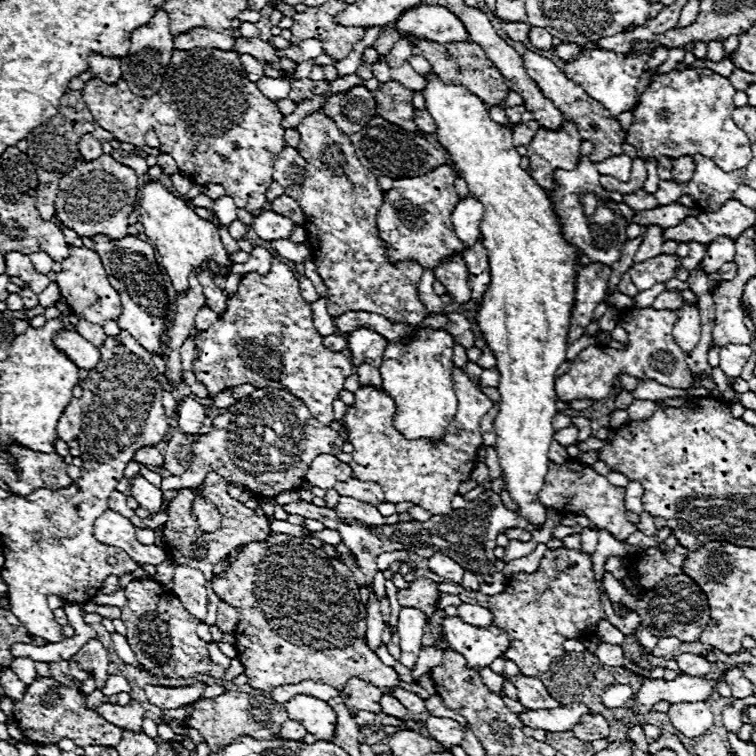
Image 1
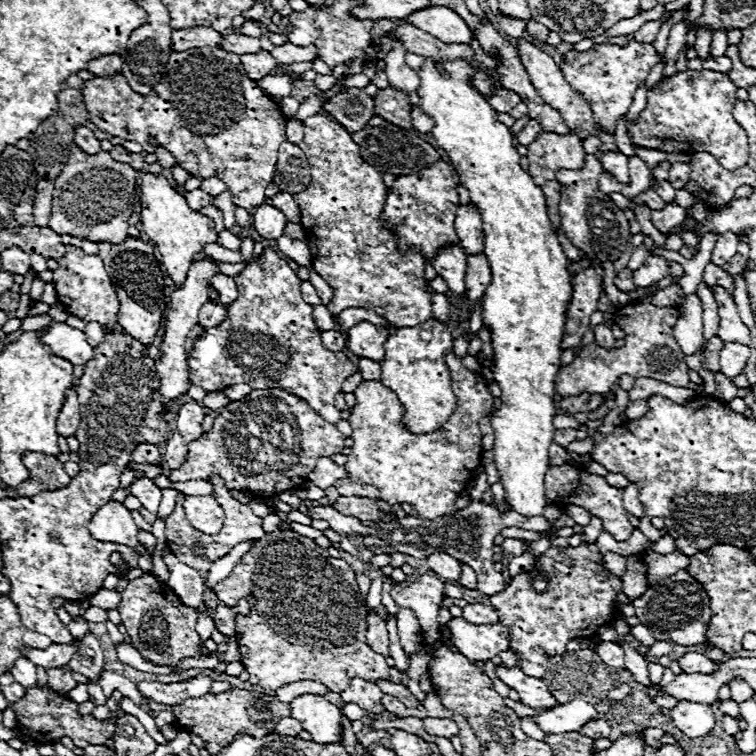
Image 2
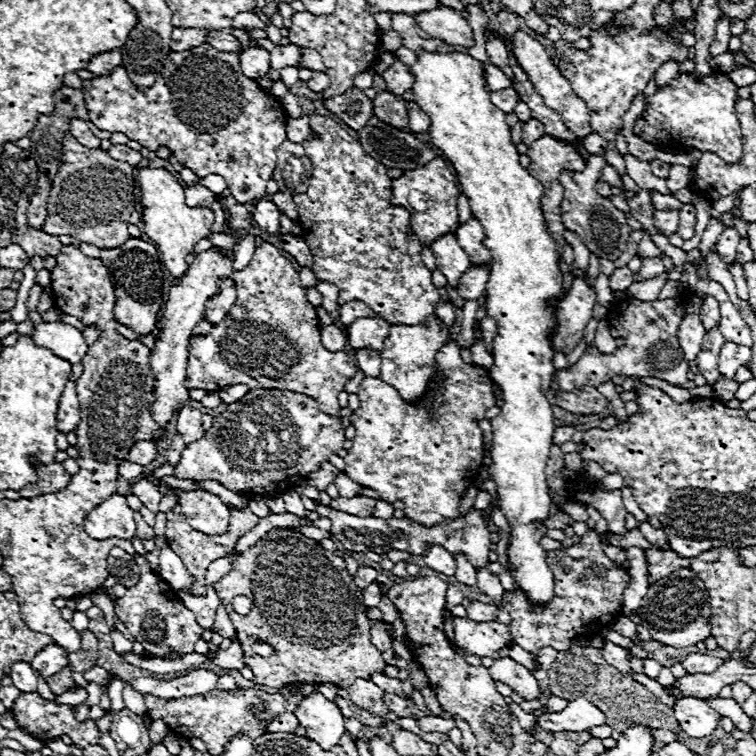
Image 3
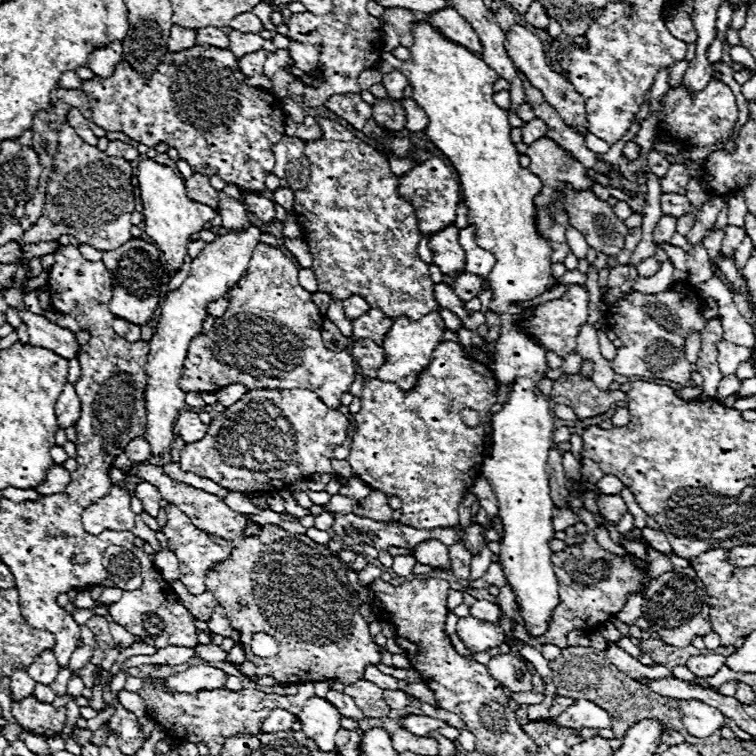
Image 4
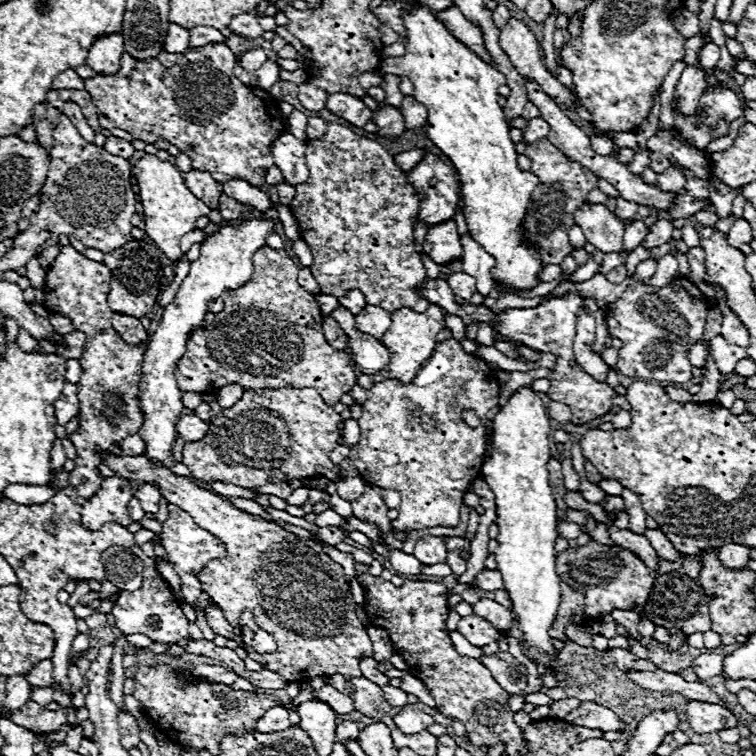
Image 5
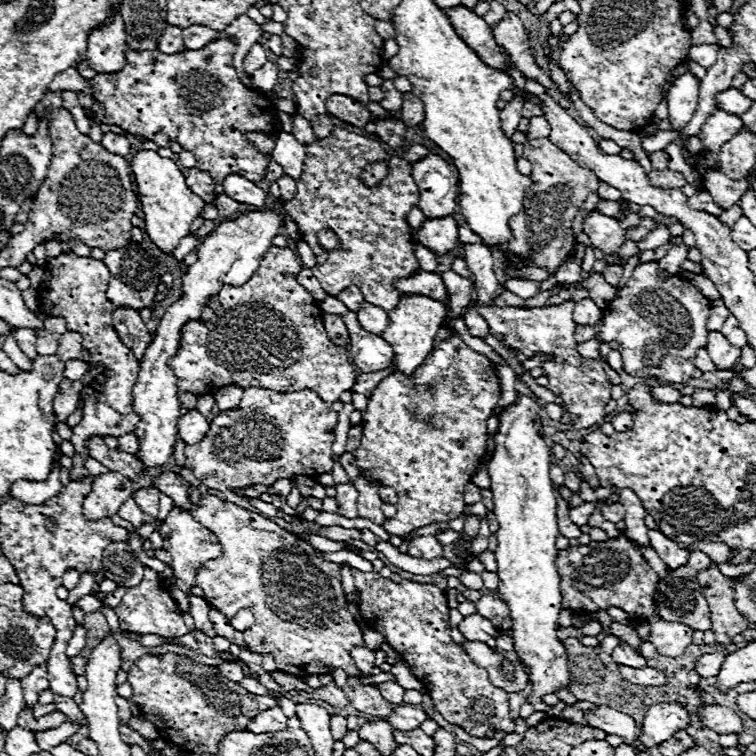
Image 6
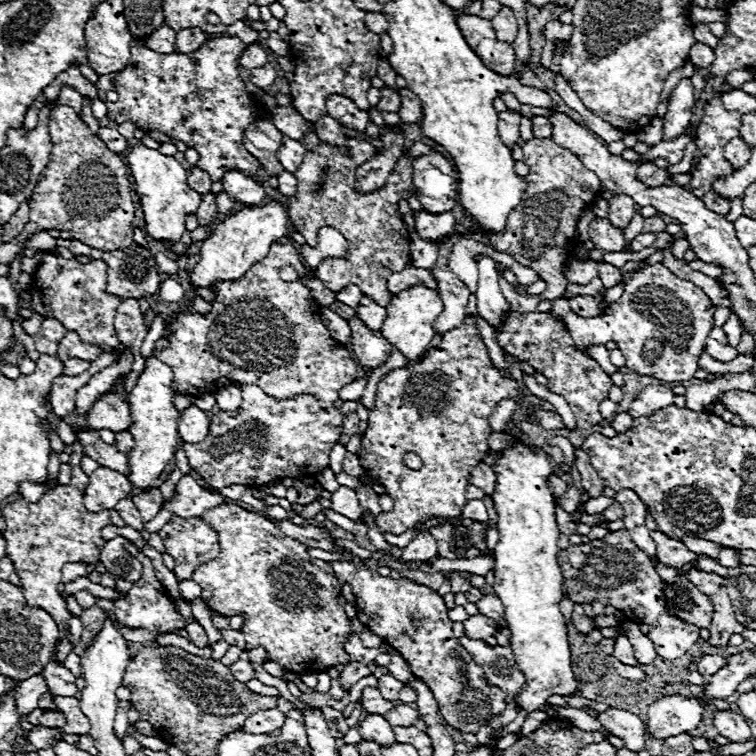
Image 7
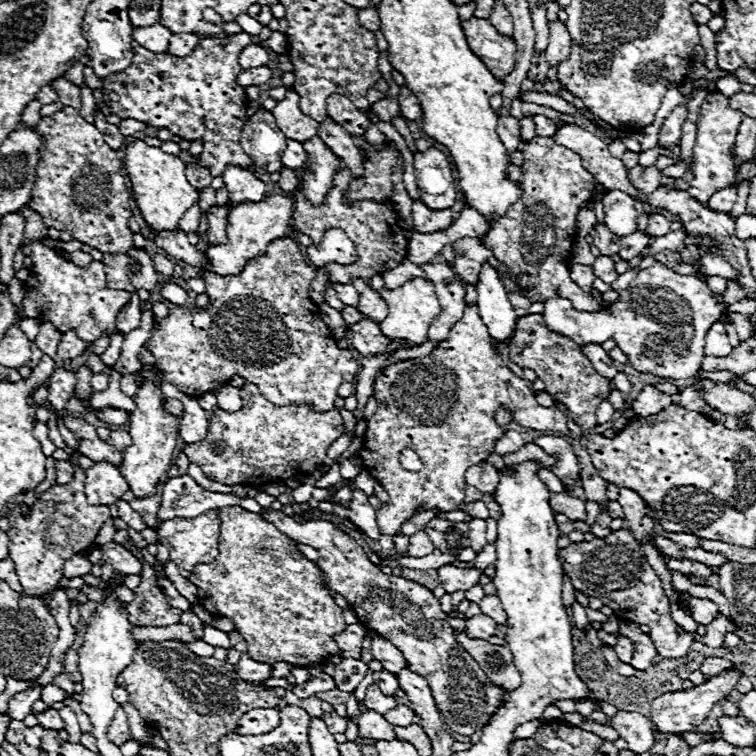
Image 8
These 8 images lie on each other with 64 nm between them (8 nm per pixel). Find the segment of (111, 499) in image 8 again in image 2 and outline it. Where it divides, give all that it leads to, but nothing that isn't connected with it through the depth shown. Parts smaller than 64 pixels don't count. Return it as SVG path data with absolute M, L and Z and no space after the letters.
M110 500L108 504L104 504L104 508L100 508L100 512L96 512L92 516L92 520L88 522L88 532L92 538L100 540L100 542L118 542L118 544L126 544L138 552L146 552L152 556L154 550L146 550L142 544L138 544L136 534L138 528L130 516L130 510L116 502Z

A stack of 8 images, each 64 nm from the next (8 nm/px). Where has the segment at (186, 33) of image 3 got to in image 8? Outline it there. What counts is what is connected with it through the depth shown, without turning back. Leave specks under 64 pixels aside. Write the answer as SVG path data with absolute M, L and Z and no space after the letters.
M152 24L152 28L132 28L132 38L152 52L166 52L172 32L162 24Z

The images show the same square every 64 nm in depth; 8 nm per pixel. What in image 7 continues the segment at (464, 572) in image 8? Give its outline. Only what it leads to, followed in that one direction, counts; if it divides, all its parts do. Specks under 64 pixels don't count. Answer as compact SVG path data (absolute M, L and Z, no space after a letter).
M444 570L442 572L448 580L450 580L450 592L468 592L470 588L472 588L472 584L470 584L470 580L468 578L462 578L458 572L454 572L454 570Z

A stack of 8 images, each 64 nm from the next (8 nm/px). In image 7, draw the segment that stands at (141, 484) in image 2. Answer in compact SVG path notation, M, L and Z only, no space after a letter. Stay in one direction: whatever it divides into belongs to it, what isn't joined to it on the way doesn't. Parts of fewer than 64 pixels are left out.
M152 488L152 490L148 490L147 492L136 494L132 496L132 502L136 502L136 508L142 514L142 520L150 522L160 512L162 506L160 490Z

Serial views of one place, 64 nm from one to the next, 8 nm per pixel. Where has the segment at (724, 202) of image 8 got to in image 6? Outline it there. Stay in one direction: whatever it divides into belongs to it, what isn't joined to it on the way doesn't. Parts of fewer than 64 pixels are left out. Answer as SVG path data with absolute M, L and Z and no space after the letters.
M700 192L700 194L690 196L690 206L692 206L692 208L706 210L706 212L716 214L716 216L720 216L720 214L724 212L724 208L720 208L720 206L718 206L718 204L712 200L712 196L710 196L708 192Z

